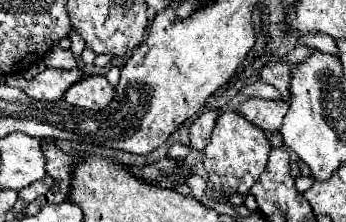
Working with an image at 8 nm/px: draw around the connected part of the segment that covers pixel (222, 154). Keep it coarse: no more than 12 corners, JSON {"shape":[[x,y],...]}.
{"shape":[[236,111],[204,149],[212,199],[248,195],[270,143]]}

